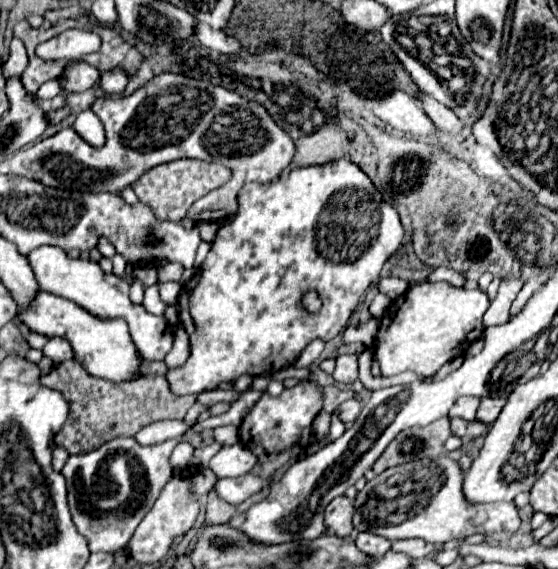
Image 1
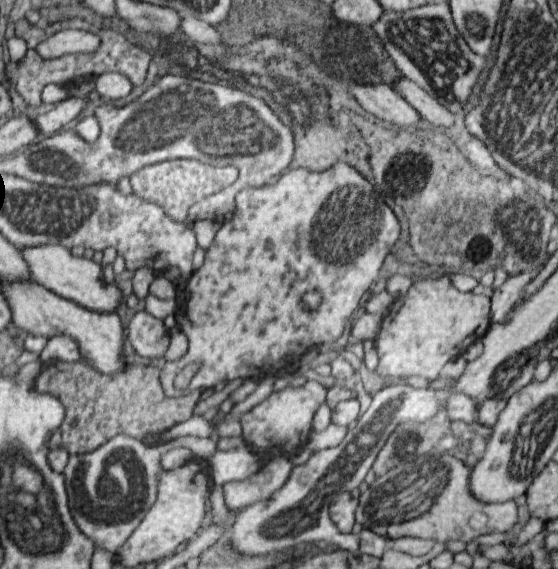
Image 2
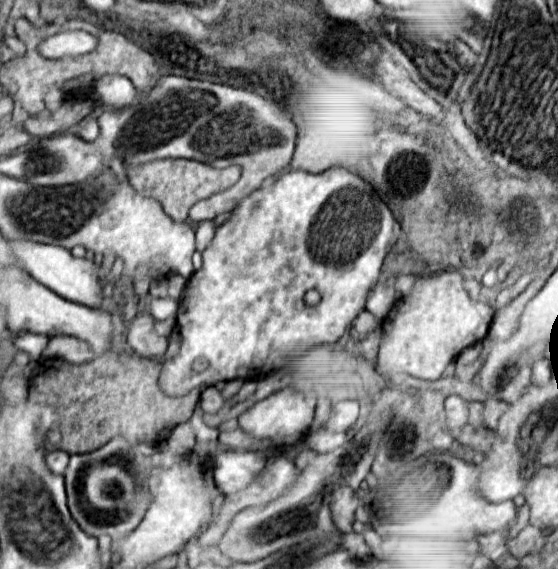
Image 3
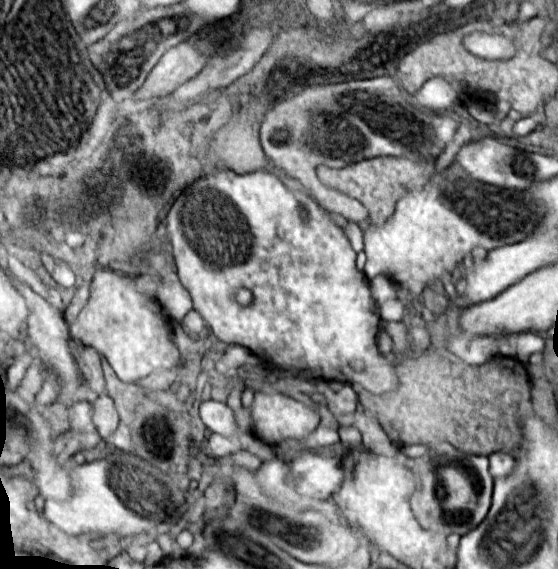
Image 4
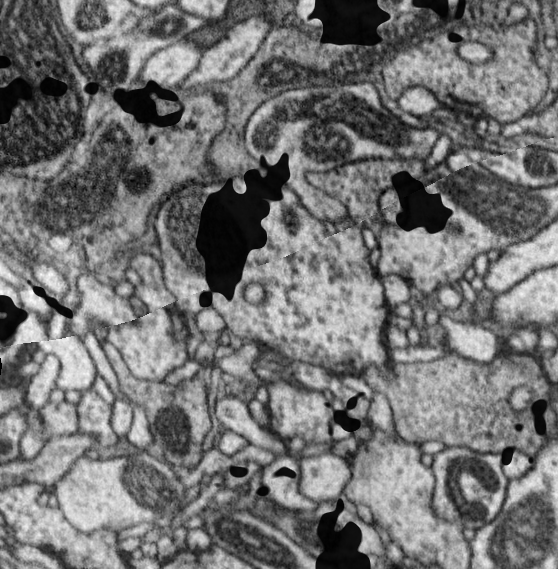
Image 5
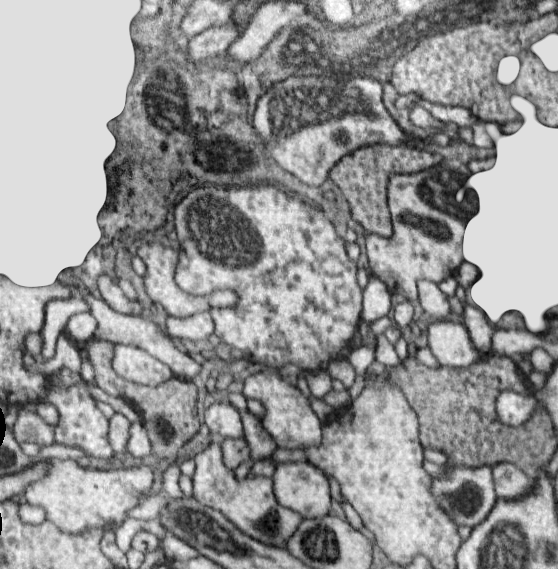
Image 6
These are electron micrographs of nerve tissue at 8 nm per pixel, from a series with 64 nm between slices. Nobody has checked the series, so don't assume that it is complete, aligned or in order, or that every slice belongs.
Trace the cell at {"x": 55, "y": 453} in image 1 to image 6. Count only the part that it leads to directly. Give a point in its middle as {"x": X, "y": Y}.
{"x": 510, "y": 482}

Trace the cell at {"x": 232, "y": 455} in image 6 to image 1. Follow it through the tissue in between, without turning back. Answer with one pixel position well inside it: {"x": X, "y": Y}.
{"x": 337, "y": 516}

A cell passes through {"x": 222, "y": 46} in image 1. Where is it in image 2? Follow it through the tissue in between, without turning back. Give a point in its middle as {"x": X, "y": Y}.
{"x": 201, "y": 32}

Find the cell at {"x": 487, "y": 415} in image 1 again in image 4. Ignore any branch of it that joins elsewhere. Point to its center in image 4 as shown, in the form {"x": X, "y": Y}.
{"x": 58, "y": 414}

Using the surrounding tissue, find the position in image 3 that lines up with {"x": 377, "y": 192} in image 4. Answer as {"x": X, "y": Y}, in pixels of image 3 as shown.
{"x": 180, "y": 192}

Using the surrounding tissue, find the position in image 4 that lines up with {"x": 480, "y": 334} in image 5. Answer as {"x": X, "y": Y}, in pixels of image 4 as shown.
{"x": 466, "y": 338}

